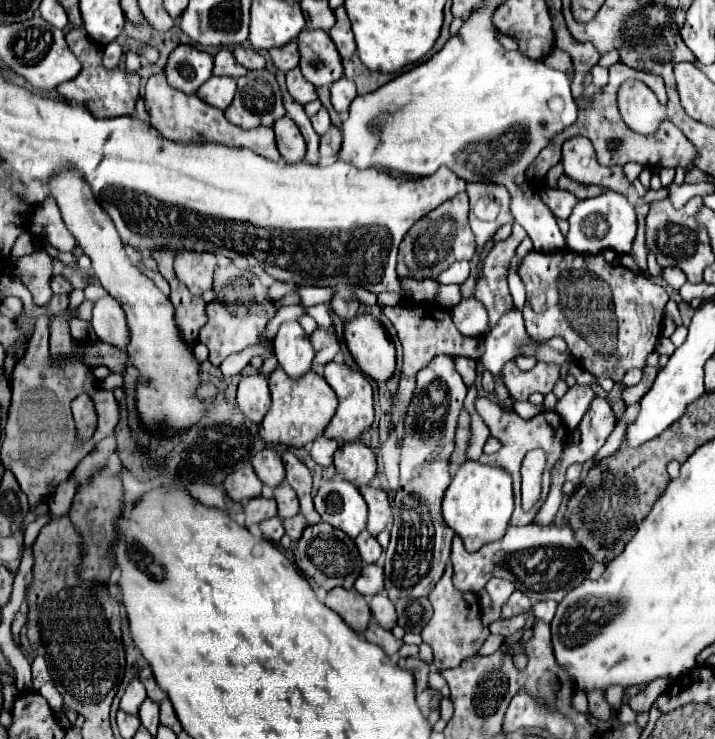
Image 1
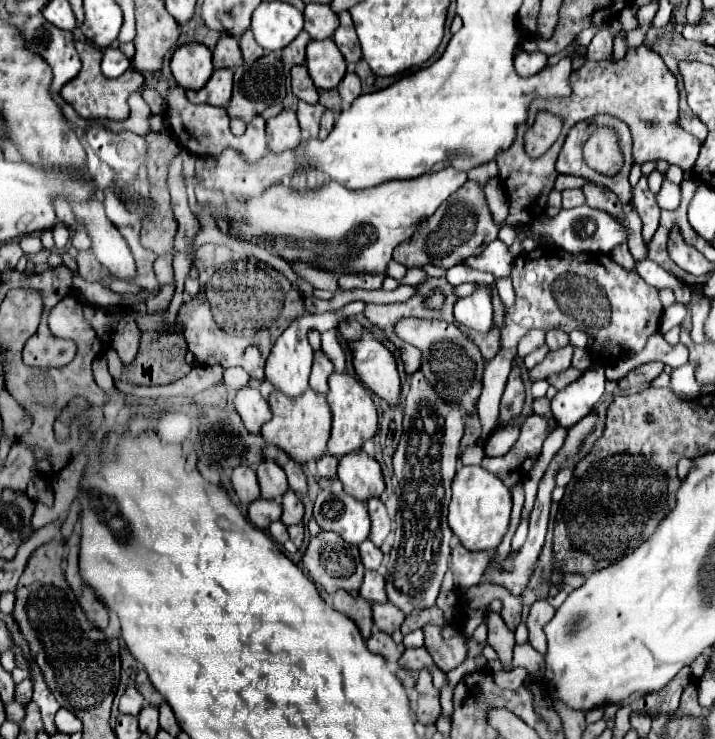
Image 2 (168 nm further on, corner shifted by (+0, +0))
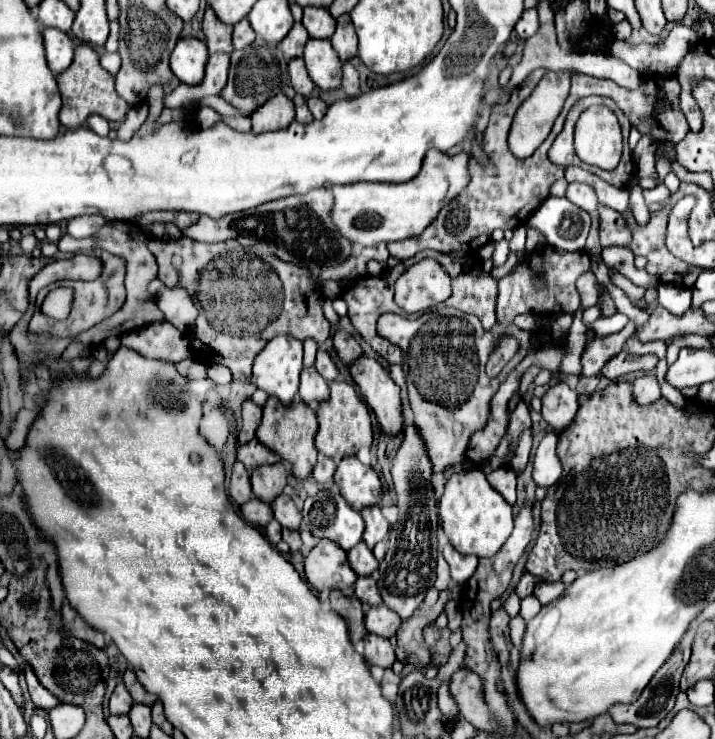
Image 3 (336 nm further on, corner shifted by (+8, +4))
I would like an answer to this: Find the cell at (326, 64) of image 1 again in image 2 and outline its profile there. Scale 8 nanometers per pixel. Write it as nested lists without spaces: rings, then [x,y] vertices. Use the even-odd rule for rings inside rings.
[[[332,39],[308,43],[306,67],[318,89],[334,89],[346,75],[346,61]]]

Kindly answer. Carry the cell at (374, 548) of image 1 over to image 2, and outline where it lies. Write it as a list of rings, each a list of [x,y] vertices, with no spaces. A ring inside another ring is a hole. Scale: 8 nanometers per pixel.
[[[366,539],[364,543],[360,543],[358,547],[360,547],[360,555],[362,555],[364,567],[366,569],[378,569],[380,563],[382,563],[382,559],[384,559],[382,551],[370,539]]]

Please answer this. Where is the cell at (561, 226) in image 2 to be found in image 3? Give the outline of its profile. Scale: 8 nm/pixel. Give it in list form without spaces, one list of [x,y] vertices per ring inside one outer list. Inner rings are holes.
[[[548,197],[544,201],[544,205],[532,213],[532,217],[528,219],[528,225],[538,229],[546,237],[546,243],[550,243],[558,249],[564,249],[564,251],[580,251],[580,249],[584,249],[584,243],[586,243],[586,237],[590,231],[590,215],[586,211],[582,211],[580,207],[574,207],[568,199]]]

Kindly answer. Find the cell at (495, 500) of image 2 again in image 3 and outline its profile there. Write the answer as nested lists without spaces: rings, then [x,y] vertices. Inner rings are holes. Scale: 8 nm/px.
[[[458,471],[450,475],[440,499],[440,515],[444,519],[444,533],[448,541],[464,555],[492,557],[512,533],[512,507],[488,483],[482,471]]]

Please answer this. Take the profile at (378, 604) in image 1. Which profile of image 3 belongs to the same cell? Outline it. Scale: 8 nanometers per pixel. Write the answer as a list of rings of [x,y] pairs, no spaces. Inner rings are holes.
[[[384,603],[378,607],[370,607],[366,611],[366,631],[368,633],[376,633],[380,637],[390,639],[392,635],[398,633],[400,625],[402,625],[402,619],[392,609],[388,609]]]

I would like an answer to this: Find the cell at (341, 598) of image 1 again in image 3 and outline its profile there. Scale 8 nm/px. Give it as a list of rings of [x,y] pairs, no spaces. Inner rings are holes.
[[[332,591],[330,593],[330,605],[346,621],[348,631],[350,631],[350,641],[358,643],[366,635],[362,603],[356,597],[346,597],[340,591]]]

